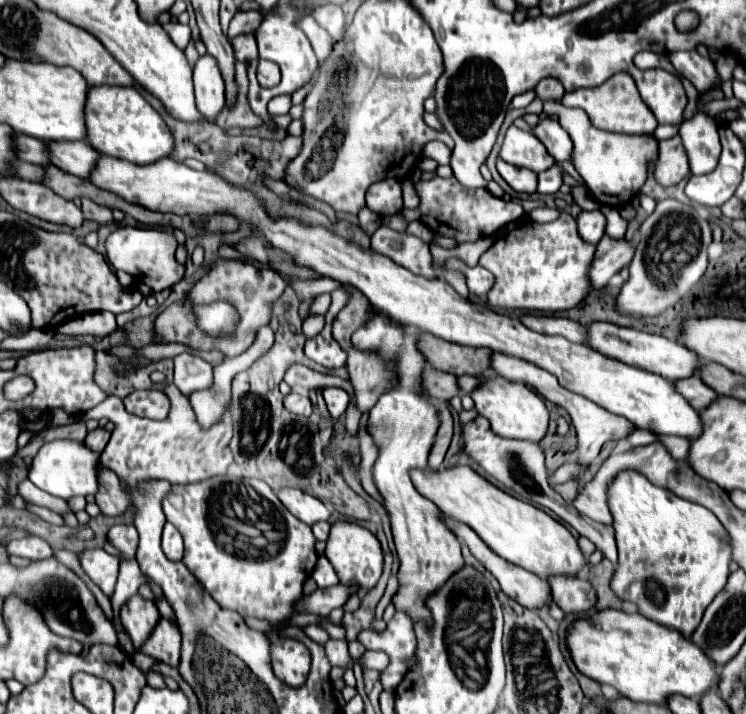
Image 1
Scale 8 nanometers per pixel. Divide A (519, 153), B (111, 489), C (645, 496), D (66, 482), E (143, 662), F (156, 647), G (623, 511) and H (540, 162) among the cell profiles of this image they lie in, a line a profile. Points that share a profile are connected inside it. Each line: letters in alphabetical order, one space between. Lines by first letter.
A H
B
C G
D
E
F

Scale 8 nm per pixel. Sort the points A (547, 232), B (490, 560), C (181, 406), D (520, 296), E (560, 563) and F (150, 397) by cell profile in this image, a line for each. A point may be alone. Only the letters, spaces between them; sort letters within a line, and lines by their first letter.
A D
B
C
E
F

